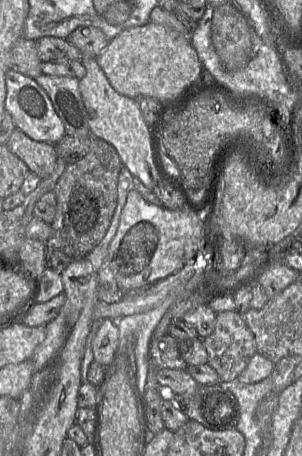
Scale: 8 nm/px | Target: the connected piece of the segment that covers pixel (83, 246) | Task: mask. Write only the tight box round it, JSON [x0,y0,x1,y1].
[45,138,122,272]

